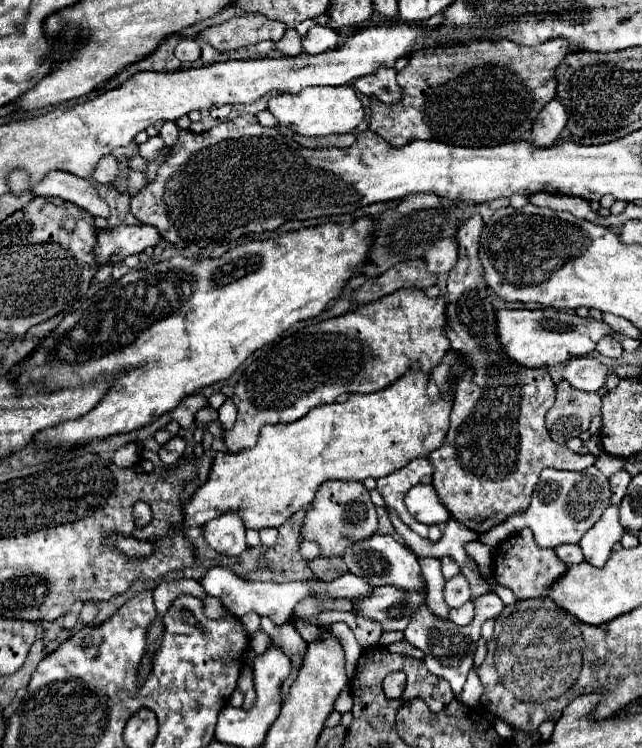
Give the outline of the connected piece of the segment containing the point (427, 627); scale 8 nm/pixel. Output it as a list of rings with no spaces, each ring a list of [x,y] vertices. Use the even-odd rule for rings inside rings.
[[[485,593],[481,597],[475,599],[475,617],[471,621],[471,625],[459,627],[449,619],[441,619],[437,615],[433,615],[433,611],[427,607],[427,603],[419,605],[405,629],[405,639],[409,643],[413,643],[415,647],[419,647],[421,651],[425,651],[425,665],[431,673],[447,679],[455,691],[455,695],[461,693],[461,687],[465,685],[465,679],[471,671],[471,657],[477,649],[477,641],[479,641],[479,629],[487,619],[497,619],[501,615],[501,611],[505,609],[503,601],[495,595],[495,593]]]

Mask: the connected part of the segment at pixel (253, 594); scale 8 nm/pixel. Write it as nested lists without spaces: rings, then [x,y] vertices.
[[[213,567],[207,571],[205,579],[201,579],[201,585],[205,589],[207,595],[217,597],[225,609],[229,609],[231,615],[235,617],[243,617],[249,611],[255,611],[259,615],[269,617],[275,625],[283,625],[287,623],[293,607],[297,601],[301,601],[307,595],[323,595],[323,597],[363,597],[365,593],[371,593],[373,587],[365,585],[365,581],[359,581],[357,575],[353,573],[345,573],[341,577],[337,577],[335,581],[295,581],[295,583],[249,583],[239,579],[233,571],[223,569],[223,567]]]

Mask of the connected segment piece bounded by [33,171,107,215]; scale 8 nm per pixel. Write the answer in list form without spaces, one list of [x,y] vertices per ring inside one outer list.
[[[61,171],[47,173],[47,177],[33,189],[33,193],[43,195],[43,197],[61,197],[85,209],[91,215],[107,213],[107,203],[97,195],[91,181],[81,179],[73,173],[61,173]]]

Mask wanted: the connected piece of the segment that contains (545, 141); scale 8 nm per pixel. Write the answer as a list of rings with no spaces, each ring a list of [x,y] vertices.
[[[553,99],[549,105],[545,105],[545,109],[537,115],[537,121],[533,123],[531,143],[537,147],[555,145],[555,139],[563,131],[565,123],[567,123],[565,109],[557,99]]]

